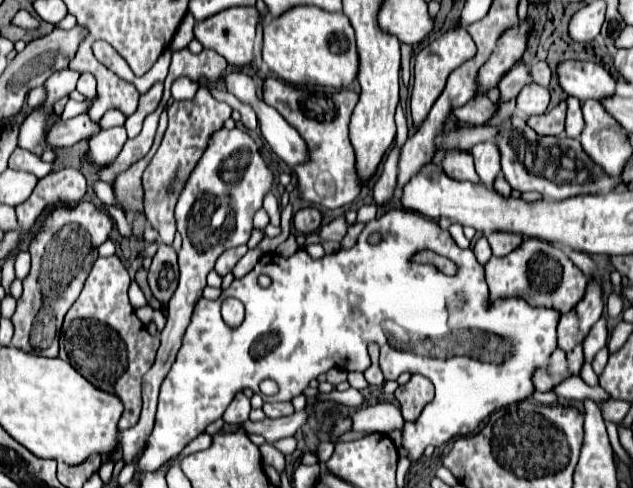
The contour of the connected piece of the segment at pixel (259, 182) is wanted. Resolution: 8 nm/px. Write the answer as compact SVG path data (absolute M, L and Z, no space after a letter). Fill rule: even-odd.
M222 127L210 137L204 155L192 169L192 175L188 177L176 203L176 223L182 235L182 249L178 251L180 283L170 299L168 323L160 333L162 345L158 349L156 361L150 367L150 371L144 375L144 383L142 383L144 407L140 421L134 427L122 431L120 435L124 463L138 463L142 459L142 453L146 451L148 439L154 429L160 385L182 347L184 331L192 319L196 303L202 299L202 291L206 287L206 275L214 269L216 259L226 249L248 243L254 229L254 213L262 209L262 201L270 191L274 191L274 185L276 185L276 177L270 171L268 163L262 159L258 145L250 133L246 133L242 127L234 127L232 131ZM230 215L234 227L230 227Z

